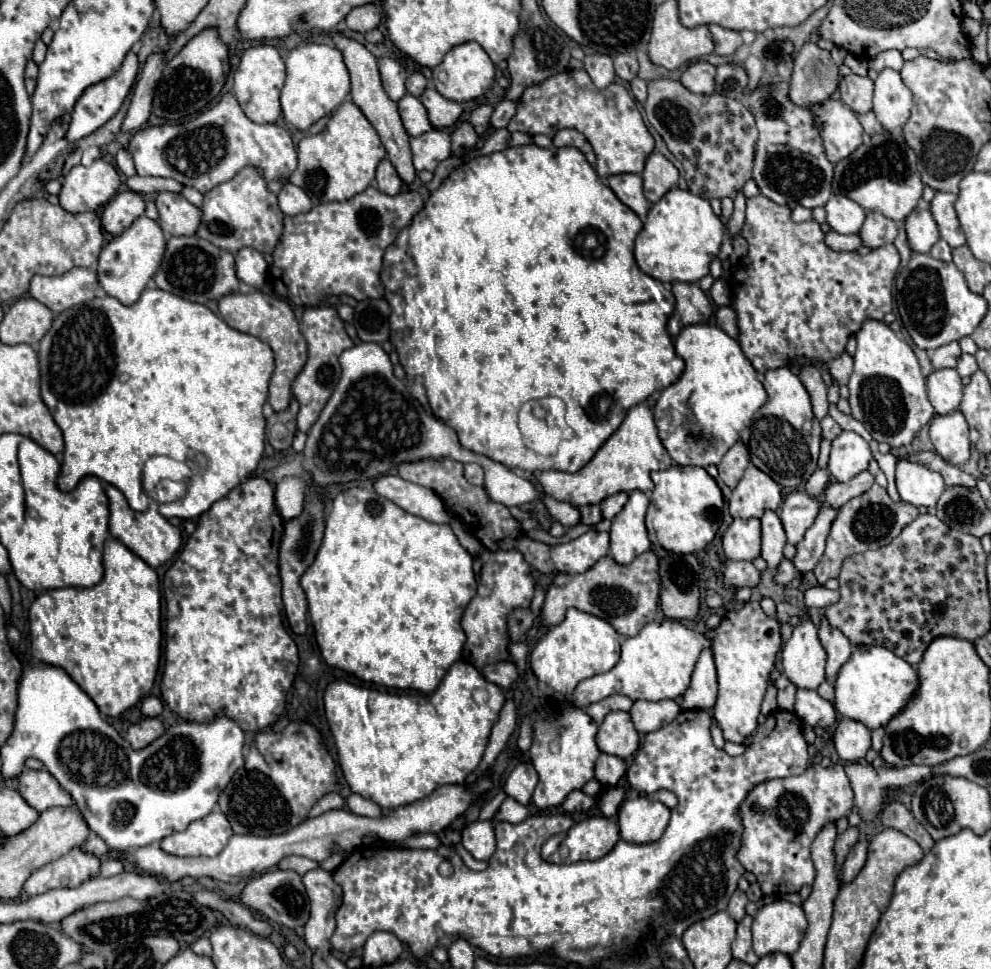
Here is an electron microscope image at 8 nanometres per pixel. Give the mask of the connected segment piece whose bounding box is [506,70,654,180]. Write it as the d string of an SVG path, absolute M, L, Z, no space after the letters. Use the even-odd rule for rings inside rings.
M568 70L558 76L550 76L542 84L526 88L516 104L516 114L506 126L508 132L524 134L546 134L554 136L562 128L574 128L582 132L596 152L596 174L606 180L612 174L634 172L640 174L646 158L654 150L654 138L642 122L632 94L612 82L604 90L594 88L586 70Z

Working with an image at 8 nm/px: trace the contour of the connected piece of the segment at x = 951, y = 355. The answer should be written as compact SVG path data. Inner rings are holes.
M950 342L950 344L944 344L942 348L932 350L930 360L936 370L938 368L956 368L956 360L960 354L962 354L962 350L960 350L958 342Z

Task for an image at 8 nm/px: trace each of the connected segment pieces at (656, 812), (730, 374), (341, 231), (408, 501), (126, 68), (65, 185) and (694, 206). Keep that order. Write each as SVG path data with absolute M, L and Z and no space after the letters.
M646 796L628 798L618 812L620 838L634 844L652 844L662 838L670 822L670 808Z
M710 324L686 326L676 336L674 346L676 346L676 354L686 362L686 368L680 380L676 380L666 390L662 390L654 406L658 436L662 440L662 446L676 464L708 468L710 464L718 464L722 456L736 444L740 432L752 422L754 412L766 402L766 390L758 380L758 372L744 356L740 344L718 326L710 326Z
M370 186L366 188L366 192L354 196L352 200L320 204L304 214L286 216L284 232L272 252L274 262L268 272L268 282L272 284L274 294L296 306L318 306L328 296L340 296L340 294L348 294L354 300L384 296L384 288L380 282L382 254L396 240L398 232L410 224L412 216L420 208L422 208L422 196L414 190L404 190L396 196L388 196L378 188Z
M384 474L374 480L374 492L392 500L402 510L422 516L436 524L446 524L450 520L440 496L428 488L422 488L414 482L408 482L396 474Z
M128 52L126 58L124 58L124 62L122 62L122 66L120 66L120 70L116 74L112 74L110 78L106 78L106 80L94 84L94 86L90 86L90 88L86 88L84 94L78 98L78 102L74 106L74 112L72 112L70 128L66 132L66 138L70 142L76 142L76 140L92 134L102 124L106 124L118 112L118 108L122 106L124 98L128 96L128 92L130 92L130 88L132 88L132 84L136 80L136 74L138 74L138 56L134 52Z
M100 158L90 166L74 166L62 178L60 206L72 214L96 210L116 194L118 186L120 176L116 168Z
M672 188L652 204L644 228L634 246L634 258L642 272L660 282L698 282L708 274L710 262L718 256L724 224L712 212L708 200L680 188Z

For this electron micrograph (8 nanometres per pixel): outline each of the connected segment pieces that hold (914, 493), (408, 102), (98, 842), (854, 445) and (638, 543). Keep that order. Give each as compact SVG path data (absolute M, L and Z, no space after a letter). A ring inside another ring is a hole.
M912 454L898 456L898 466L896 466L898 494L904 502L912 506L932 508L936 506L946 484L938 472L910 460L910 456Z
M406 94L400 102L398 102L398 110L400 110L400 118L404 122L404 128L408 132L408 136L420 136L428 130L432 130L432 124L428 120L426 108L422 106L422 102L410 94Z
M98 836L88 838L88 840L86 840L86 844L84 844L84 850L86 850L86 852L92 852L92 854L96 854L96 856L104 856L104 854L108 852L108 850L106 850L104 840L102 840L102 838L98 838Z
M842 432L832 440L828 472L838 482L846 482L864 472L870 462L870 446L856 432Z
M640 490L630 492L630 498L620 514L614 516L610 528L610 554L618 564L630 564L636 556L650 550L644 514L648 496Z

